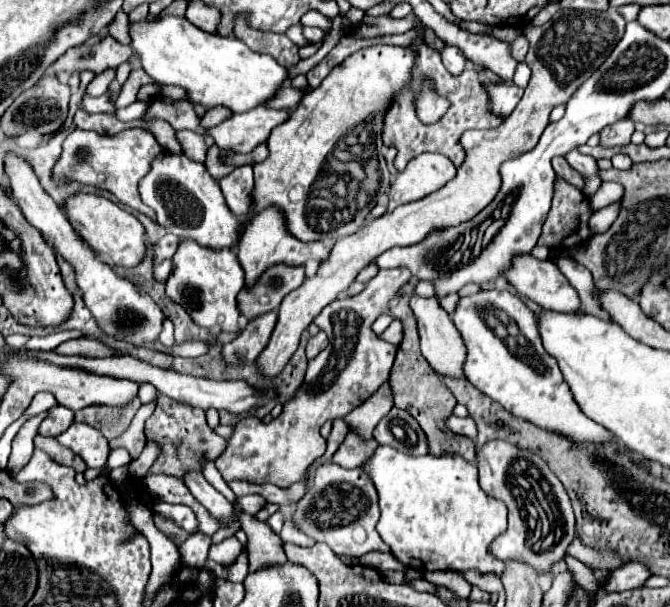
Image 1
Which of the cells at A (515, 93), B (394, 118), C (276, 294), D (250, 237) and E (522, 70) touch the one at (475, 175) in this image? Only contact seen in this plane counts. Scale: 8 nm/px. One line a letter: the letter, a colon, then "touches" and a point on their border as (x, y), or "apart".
A: touches (516, 104)
B: touches (473, 129)
C: touches (288, 294)
D: touches (327, 255)
E: touches (530, 73)

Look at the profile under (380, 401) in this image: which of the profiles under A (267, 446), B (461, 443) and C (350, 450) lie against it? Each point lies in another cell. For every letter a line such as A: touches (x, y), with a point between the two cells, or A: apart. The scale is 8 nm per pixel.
A: touches (366, 398)
B: touches (393, 392)
C: touches (360, 433)

